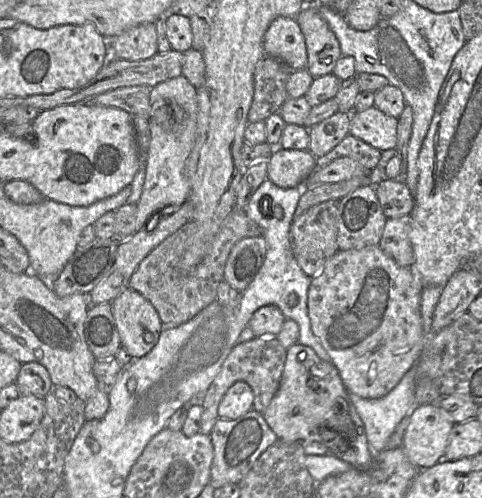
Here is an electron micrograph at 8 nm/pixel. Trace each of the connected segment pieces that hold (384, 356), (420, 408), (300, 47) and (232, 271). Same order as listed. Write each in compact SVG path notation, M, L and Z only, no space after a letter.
M379 245L368 246L360 250L338 250L323 265L319 273L312 277L308 290L308 316L313 334L319 339L323 348L331 357L348 392L366 399L378 399L389 393L401 380L403 375L417 361L425 346L425 335L422 327L420 301L422 280L411 267L399 266Z
M437 404L416 405L409 413L401 446L409 461L424 469L444 459L453 425Z
M275 18L265 32L263 48L266 56L281 60L293 71L307 67L305 37L294 18Z
M263 236L241 239L233 246L228 256L224 280L242 293L257 275L266 253L267 244Z

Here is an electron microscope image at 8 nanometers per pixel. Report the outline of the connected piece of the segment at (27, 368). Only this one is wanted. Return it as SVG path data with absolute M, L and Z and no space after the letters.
M36 362L22 364L15 383L20 395L23 396L45 399L50 391L54 391L54 385L47 368Z

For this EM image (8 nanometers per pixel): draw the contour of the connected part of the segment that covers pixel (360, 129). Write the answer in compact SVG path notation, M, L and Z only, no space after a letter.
M375 106L364 111L353 111L349 133L379 151L395 149L398 118L390 116Z

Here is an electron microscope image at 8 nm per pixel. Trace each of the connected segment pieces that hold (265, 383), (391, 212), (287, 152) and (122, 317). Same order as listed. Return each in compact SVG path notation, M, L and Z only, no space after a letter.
M276 336L254 337L253 339L237 343L231 350L219 373L214 378L202 399L201 425L199 432L210 435L218 419L218 406L226 391L237 381L244 381L253 390L253 409L263 413L279 389L287 349Z
M386 179L374 188L386 218L398 218L411 213L414 199L405 182Z
M276 147L267 161L267 176L280 188L304 185L308 176L317 168L316 157L309 150Z
M127 287L111 302L111 306L121 346L134 359L148 354L158 343L163 330L153 305Z

